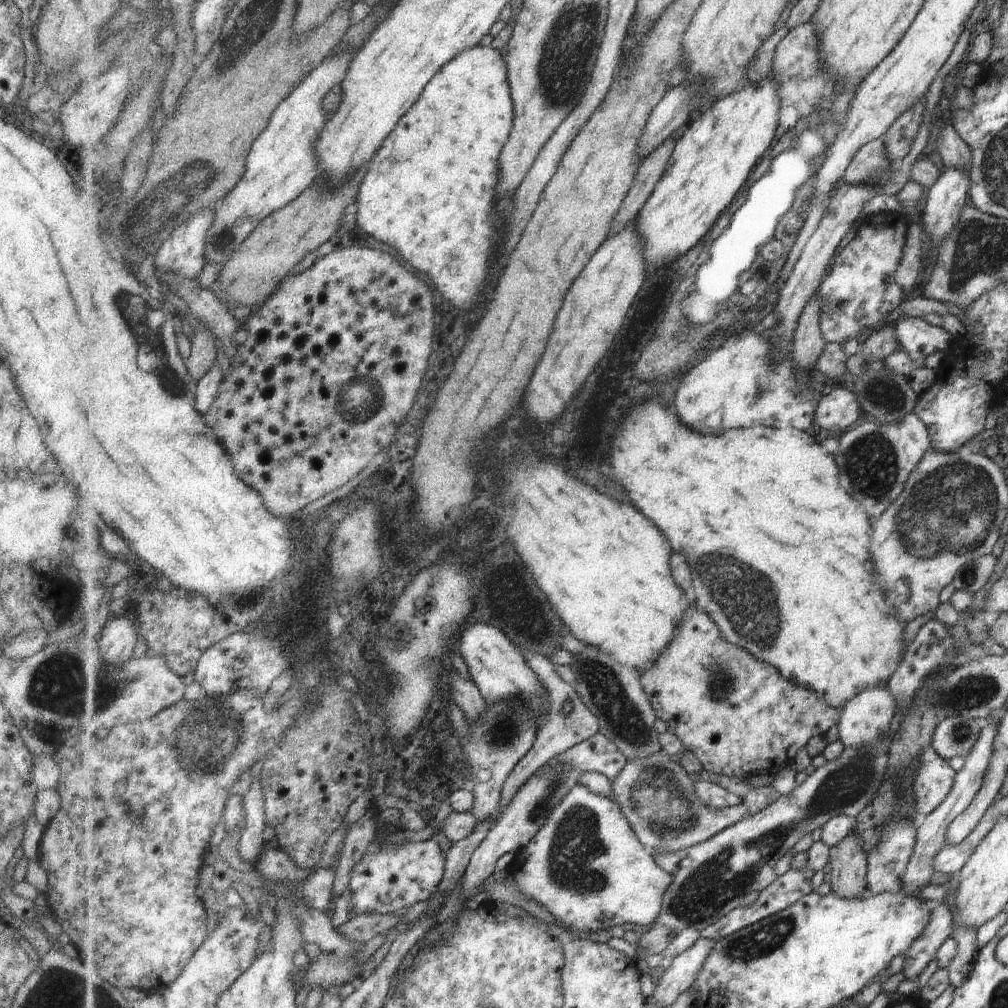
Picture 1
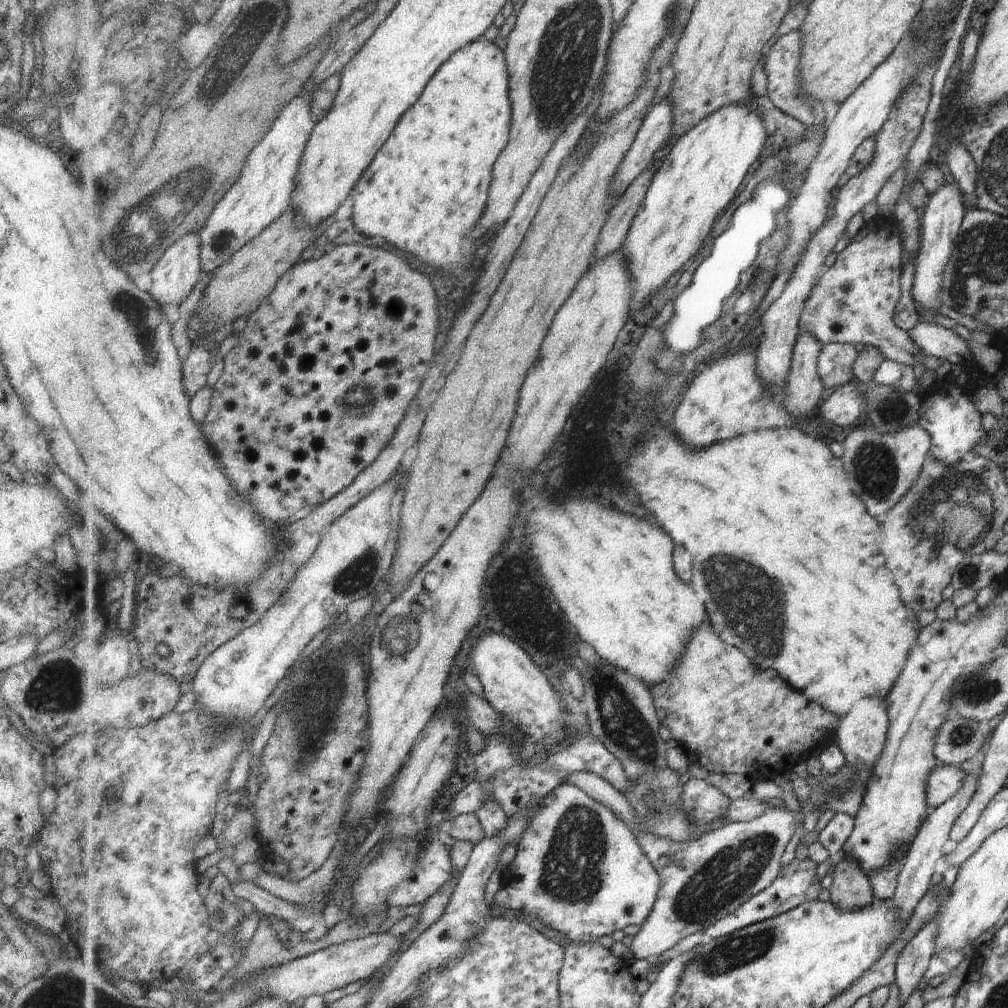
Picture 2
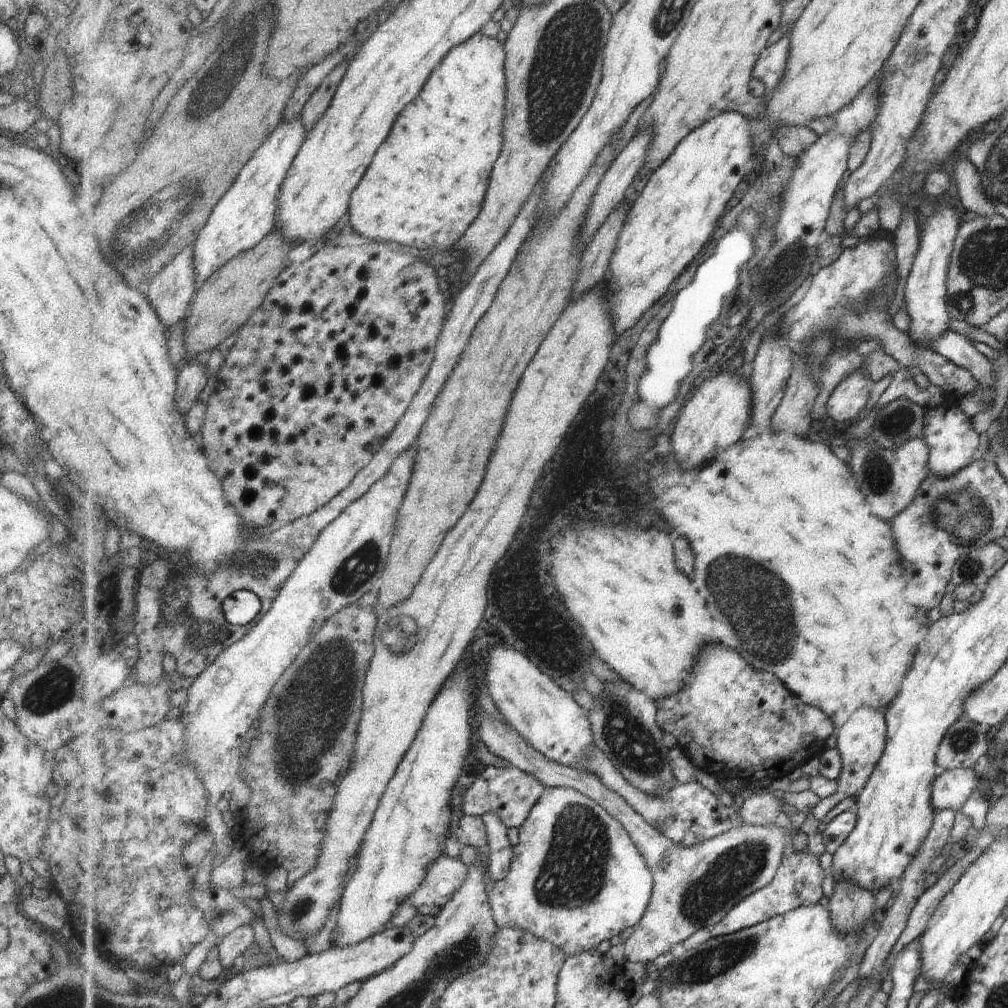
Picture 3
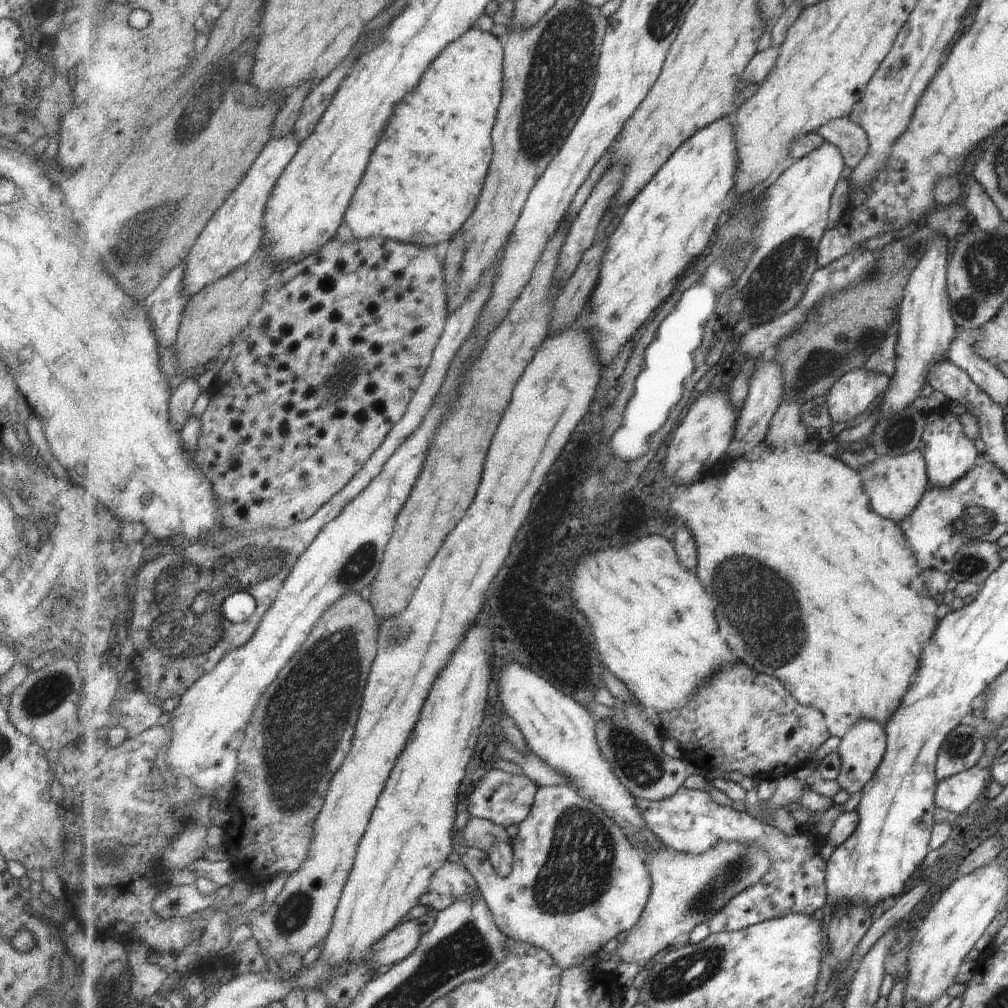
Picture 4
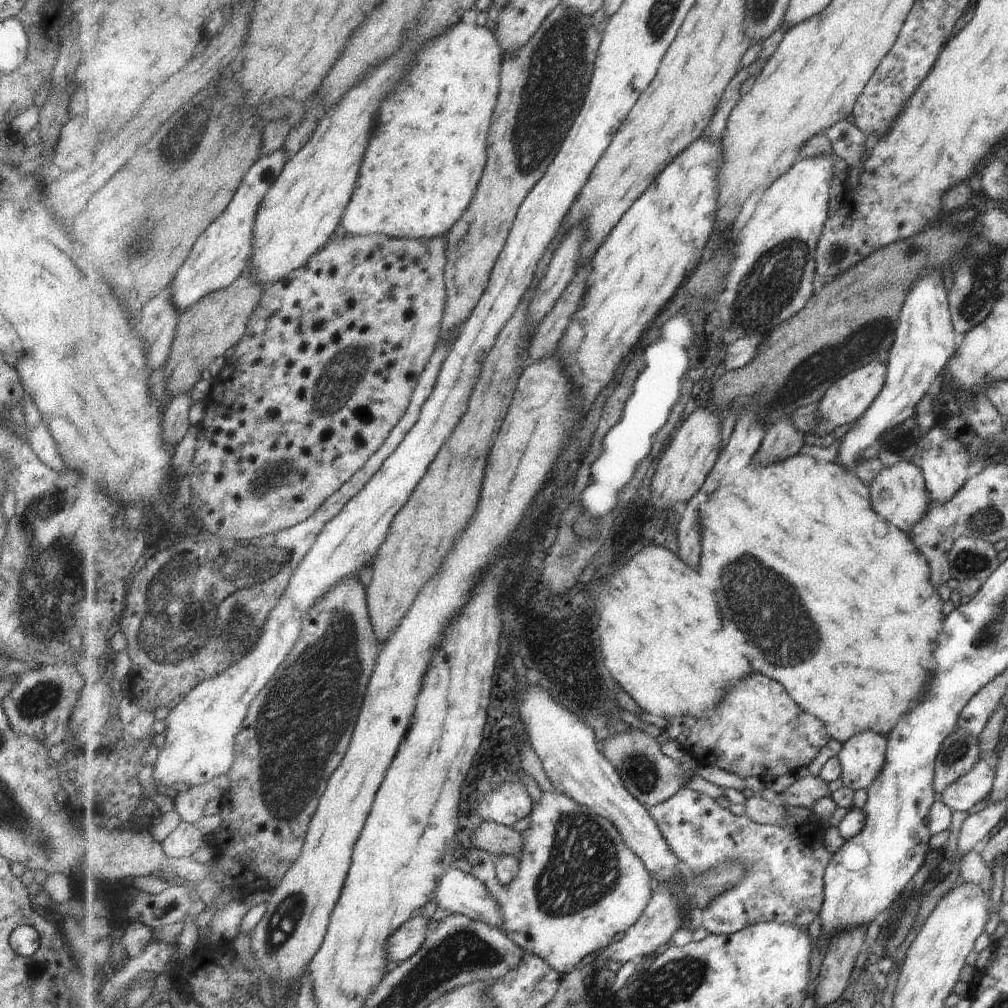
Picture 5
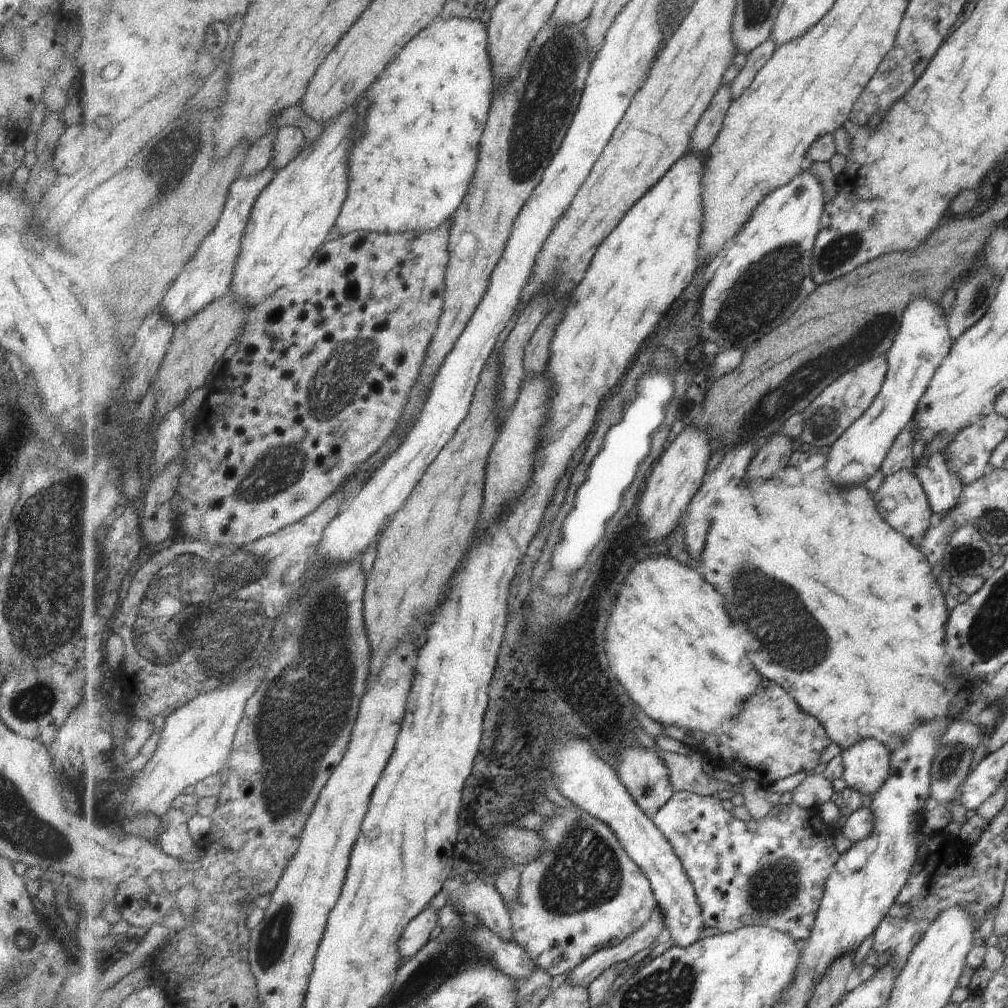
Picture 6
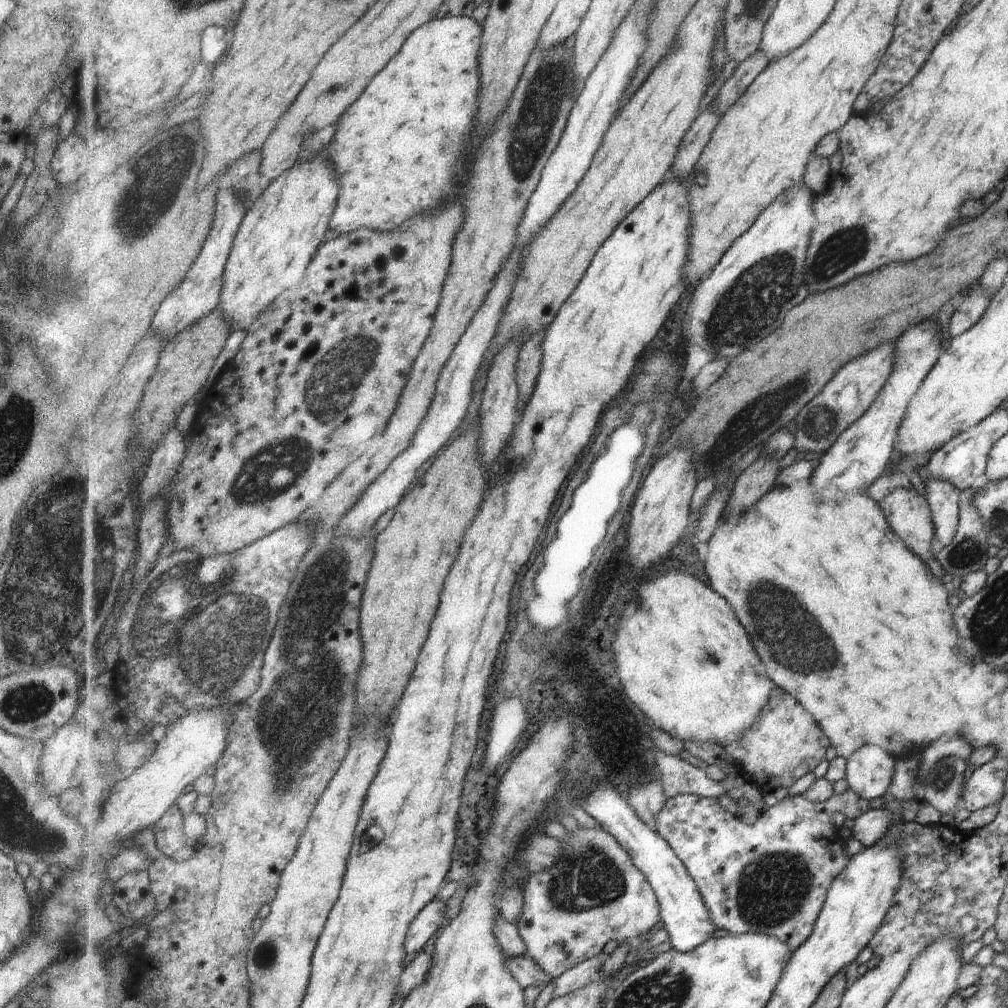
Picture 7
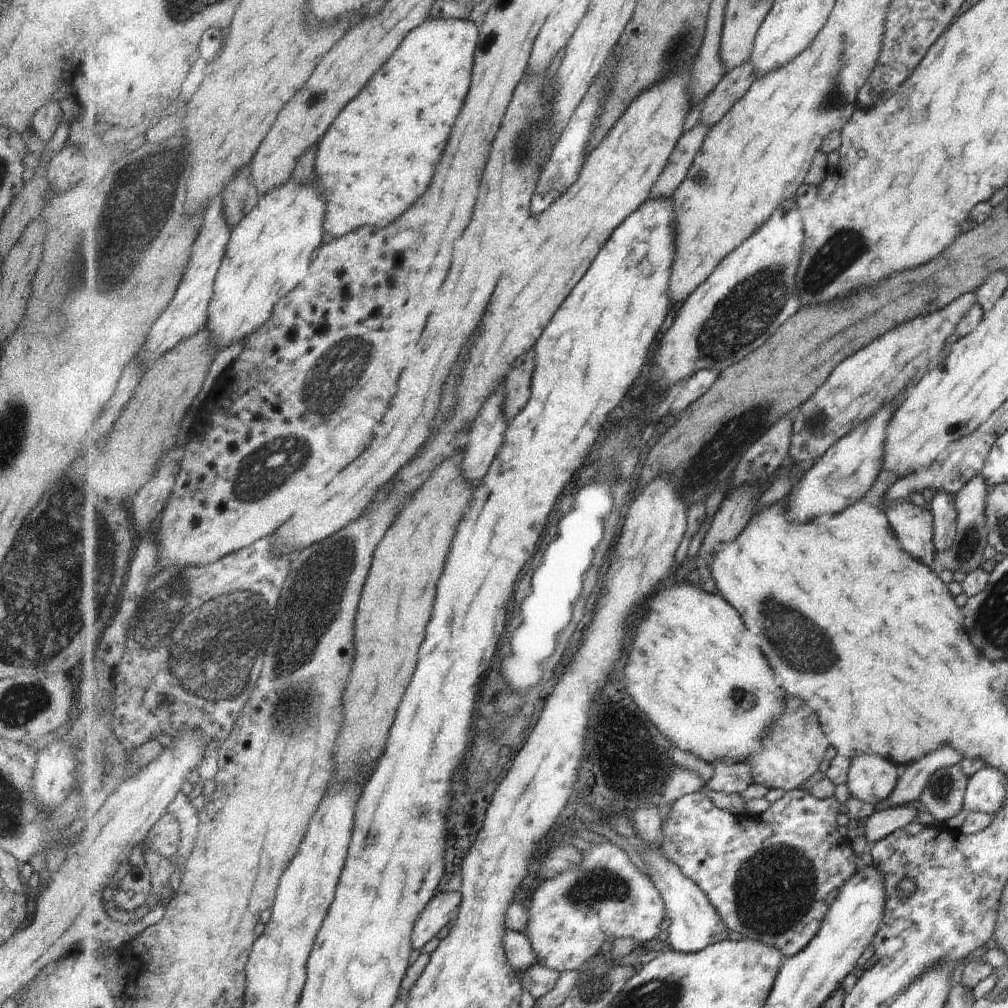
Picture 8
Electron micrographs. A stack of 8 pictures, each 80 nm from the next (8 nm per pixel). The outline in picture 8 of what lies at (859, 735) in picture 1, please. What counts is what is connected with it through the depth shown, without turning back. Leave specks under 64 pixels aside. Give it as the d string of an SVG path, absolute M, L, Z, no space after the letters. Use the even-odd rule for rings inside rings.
M869 752L852 759L846 786L854 798L875 804L885 800L885 797L889 797L893 790L897 788L899 773L900 768L895 766L889 759Z

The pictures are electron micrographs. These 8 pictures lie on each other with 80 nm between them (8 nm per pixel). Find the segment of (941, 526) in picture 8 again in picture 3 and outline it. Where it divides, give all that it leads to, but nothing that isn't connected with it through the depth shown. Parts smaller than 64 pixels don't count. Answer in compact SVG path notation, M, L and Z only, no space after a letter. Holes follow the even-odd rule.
M945 394L945 397L938 407L924 409L920 436L929 447L927 466L930 467L931 474L939 478L950 477L965 468L971 461L973 452L979 446L978 434L972 430L969 417L959 409L958 399L948 398L948 394Z

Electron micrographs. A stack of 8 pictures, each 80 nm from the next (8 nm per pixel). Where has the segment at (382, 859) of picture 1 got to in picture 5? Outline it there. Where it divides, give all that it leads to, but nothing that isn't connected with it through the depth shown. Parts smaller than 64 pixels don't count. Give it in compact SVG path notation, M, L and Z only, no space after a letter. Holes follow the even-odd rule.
M457 868L448 870L447 874L442 876L432 900L438 903L441 910L467 915L469 918L489 923L501 930L504 927L502 908L494 894L491 894L491 891L487 888L487 885L475 876L471 876L470 873L466 874Z

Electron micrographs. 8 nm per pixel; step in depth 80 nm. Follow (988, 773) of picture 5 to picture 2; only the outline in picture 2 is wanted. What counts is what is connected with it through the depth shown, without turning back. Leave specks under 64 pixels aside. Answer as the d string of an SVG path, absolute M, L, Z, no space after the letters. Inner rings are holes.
M937 763L926 780L926 803L929 810L937 809L955 796L963 782L964 772L955 765Z

